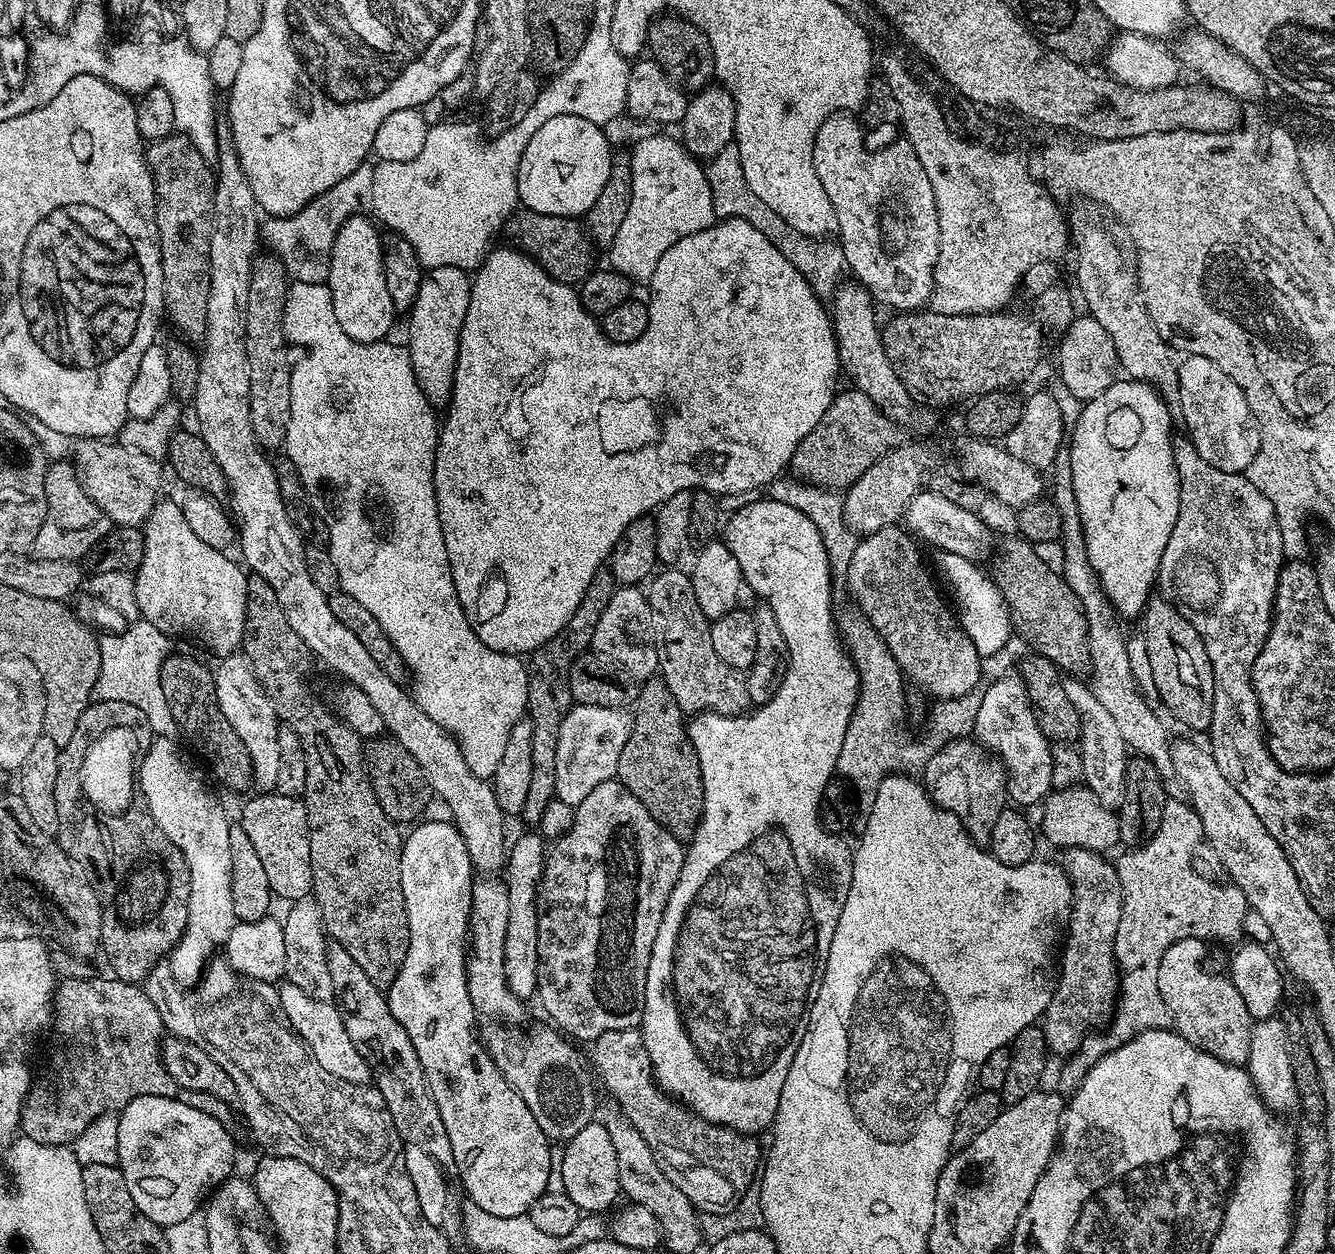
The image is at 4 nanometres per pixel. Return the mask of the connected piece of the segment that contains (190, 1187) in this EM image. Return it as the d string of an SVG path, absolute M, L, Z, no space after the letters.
M139 1096L120 1109L118 1115L119 1170L126 1178L126 1186L136 1208L155 1224L167 1226L197 1215L199 1208L196 1207L200 1203L201 1207L209 1193L233 1175L233 1133L224 1128L222 1122L210 1118L210 1114L202 1114L202 1110L194 1110L194 1106L186 1106L186 1102L178 1102L174 1098Z

